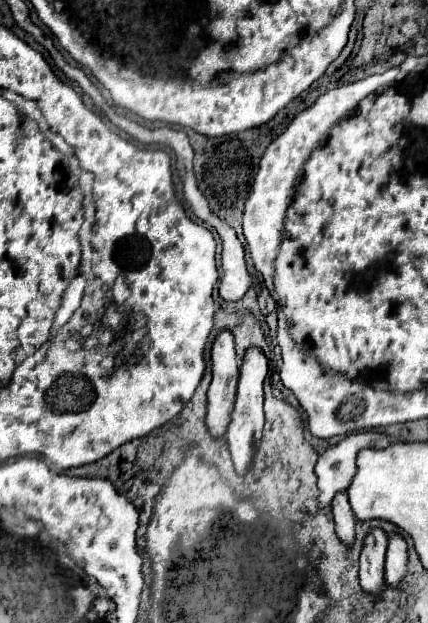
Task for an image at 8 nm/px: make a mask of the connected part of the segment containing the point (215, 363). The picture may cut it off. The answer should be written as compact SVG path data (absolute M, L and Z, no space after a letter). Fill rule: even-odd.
M224 330L218 334L212 346L212 384L208 388L206 426L214 438L222 438L230 426L238 378L240 372L234 350L234 336Z

